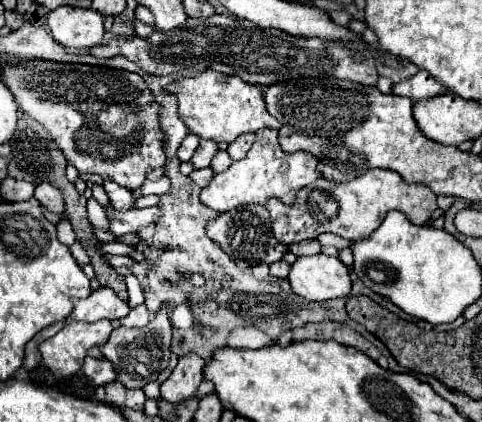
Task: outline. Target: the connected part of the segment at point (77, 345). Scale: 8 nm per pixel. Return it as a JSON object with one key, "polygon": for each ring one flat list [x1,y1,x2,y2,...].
{"polygon":[[71,320,53,338,39,346,45,366,51,372,61,372,63,376,73,376,81,370,87,350,93,346,103,346,111,334,111,322,77,322]]}

